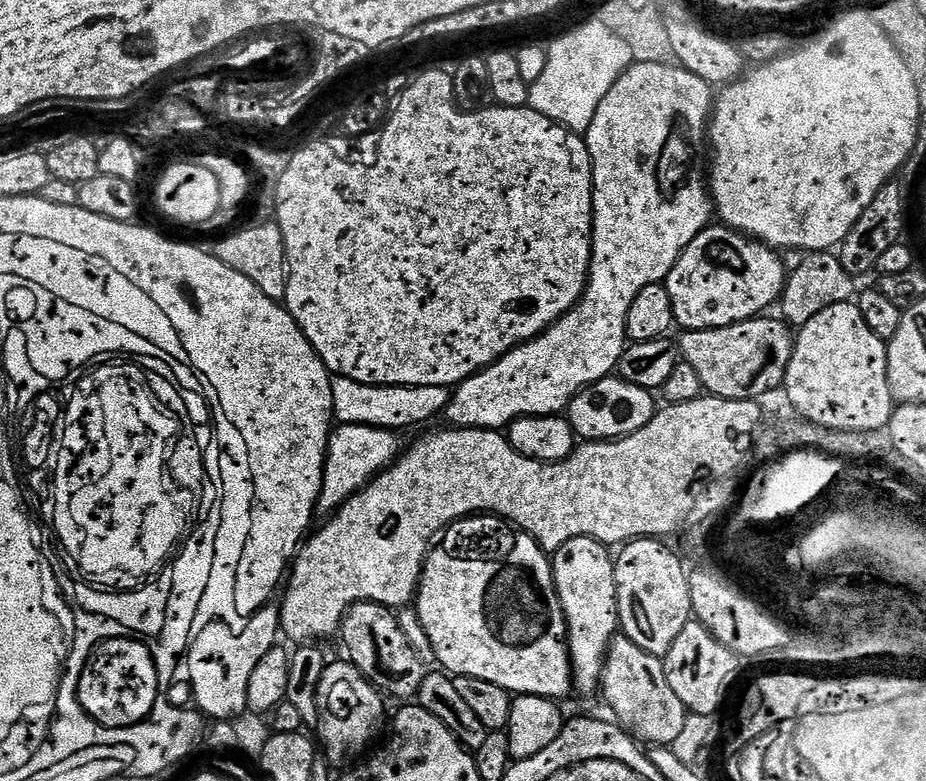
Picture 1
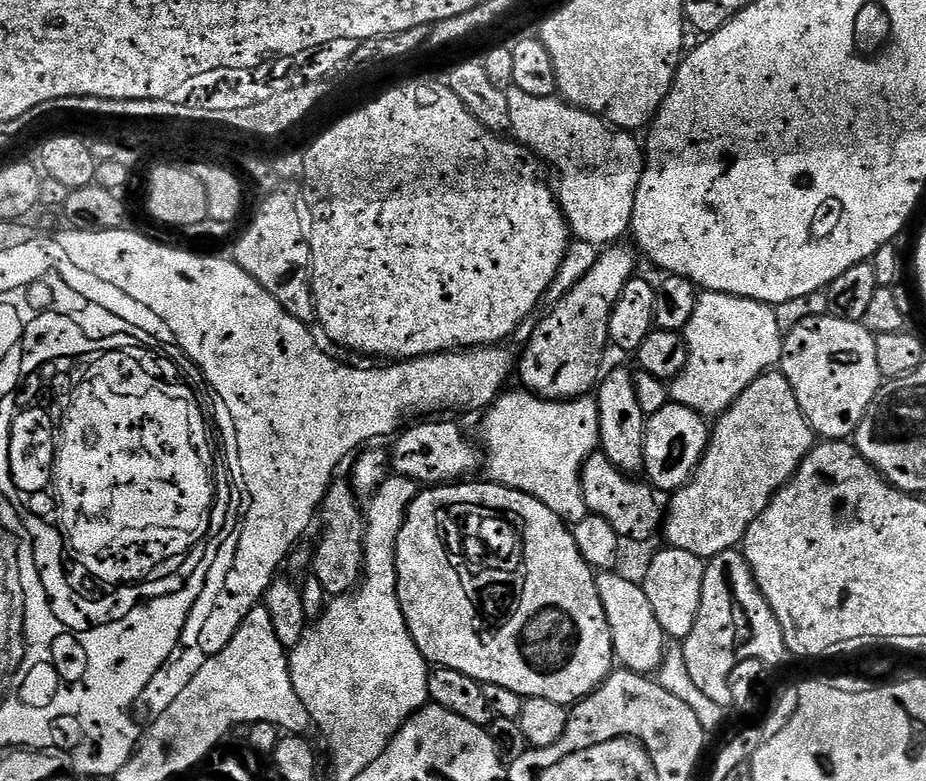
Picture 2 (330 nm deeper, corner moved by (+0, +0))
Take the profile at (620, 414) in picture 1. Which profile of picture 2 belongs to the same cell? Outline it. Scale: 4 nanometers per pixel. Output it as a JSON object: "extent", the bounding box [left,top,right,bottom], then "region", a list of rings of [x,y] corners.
{"extent":[643,402,710,494],"region":[[[670,402],[658,410],[658,414],[647,417],[644,426],[643,475],[657,493],[671,494],[684,487],[696,473],[704,451],[708,446],[710,424],[699,412],[681,404]]]}

